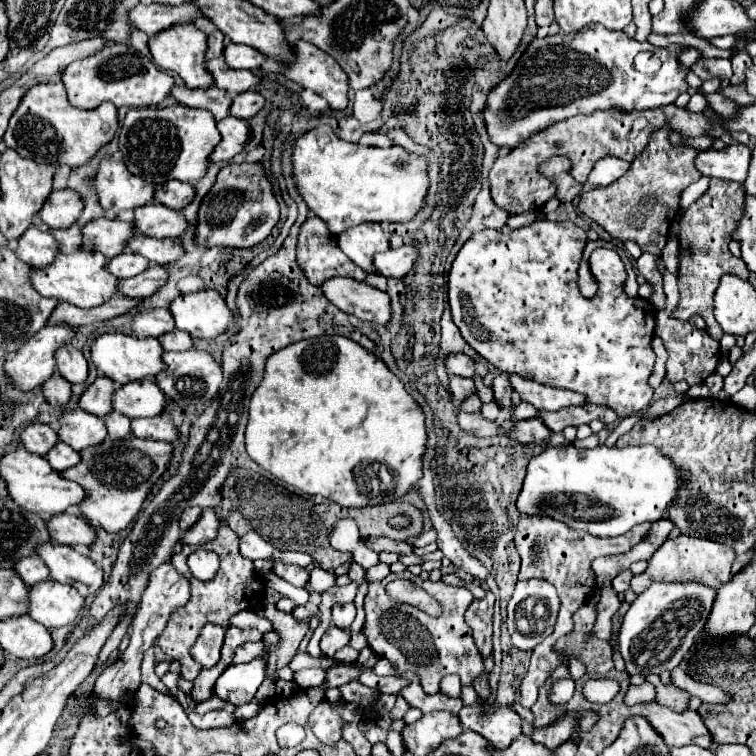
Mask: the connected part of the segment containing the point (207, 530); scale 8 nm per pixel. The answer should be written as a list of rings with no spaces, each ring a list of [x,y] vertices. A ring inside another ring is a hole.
[[[204,508],[200,520],[198,520],[192,528],[188,528],[188,530],[180,536],[178,542],[180,542],[180,544],[196,544],[196,546],[206,544],[206,542],[210,542],[210,540],[216,538],[218,528],[220,528],[220,520],[218,520],[216,512],[214,512],[212,508]]]

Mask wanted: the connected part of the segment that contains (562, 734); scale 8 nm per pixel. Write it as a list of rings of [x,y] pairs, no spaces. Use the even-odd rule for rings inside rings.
[[[564,716],[560,722],[542,728],[542,730],[534,730],[532,740],[538,744],[544,744],[548,750],[556,750],[560,744],[564,744],[566,740],[570,740],[570,734],[574,730],[574,718],[572,716]]]

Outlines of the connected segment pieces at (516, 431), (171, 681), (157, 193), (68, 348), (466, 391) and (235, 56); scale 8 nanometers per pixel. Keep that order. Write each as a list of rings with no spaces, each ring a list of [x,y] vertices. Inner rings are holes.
[[[528,418],[528,420],[514,420],[514,428],[508,434],[510,440],[516,440],[520,444],[546,440],[550,436],[550,430],[544,426],[540,418]]]
[[[168,671],[161,680],[169,689],[170,693],[178,697],[178,701],[181,703],[184,711],[188,714],[188,703],[186,694],[184,694],[184,692],[182,692],[182,690],[180,690],[177,685],[179,677],[179,674]]]
[[[166,180],[154,186],[154,202],[168,206],[172,210],[182,210],[194,198],[194,188],[180,180]]]
[[[64,344],[64,348],[56,350],[56,368],[58,372],[70,382],[70,384],[80,384],[88,376],[88,366],[86,358],[82,356],[80,350],[76,350],[72,344]]]
[[[450,376],[448,382],[448,390],[452,394],[452,400],[462,402],[466,396],[474,394],[474,380],[472,378],[462,378],[462,376]]]
[[[230,42],[224,48],[224,60],[230,68],[244,68],[244,70],[258,70],[260,64],[264,62],[264,54],[256,52],[252,46],[240,46]]]

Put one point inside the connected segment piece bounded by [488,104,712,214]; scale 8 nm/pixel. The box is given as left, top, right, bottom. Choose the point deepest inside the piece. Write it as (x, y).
(515, 186)

